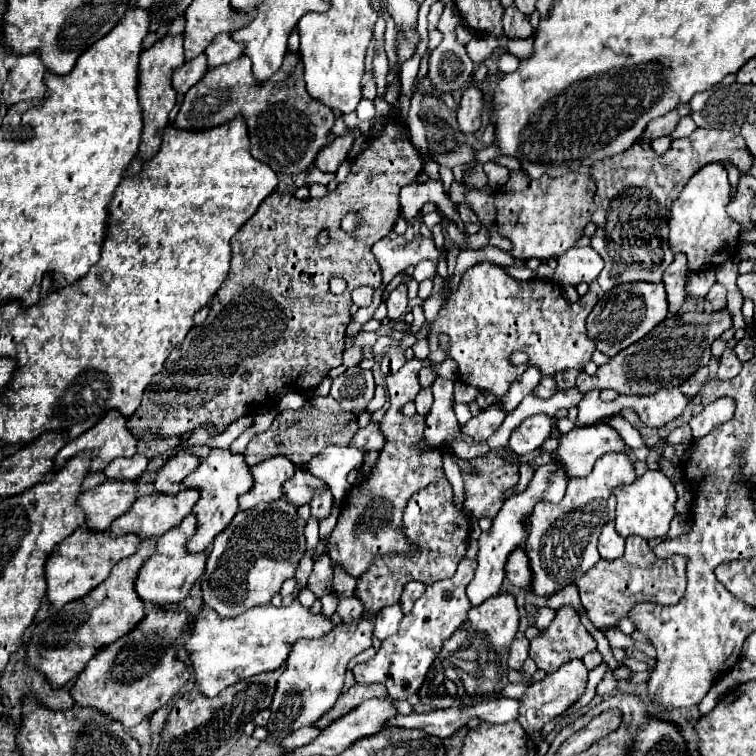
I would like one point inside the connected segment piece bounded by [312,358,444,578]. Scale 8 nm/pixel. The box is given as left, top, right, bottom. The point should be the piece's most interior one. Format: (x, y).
(369, 525)

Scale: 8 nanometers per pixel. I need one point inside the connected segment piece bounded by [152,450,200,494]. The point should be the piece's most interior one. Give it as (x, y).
(169, 479)

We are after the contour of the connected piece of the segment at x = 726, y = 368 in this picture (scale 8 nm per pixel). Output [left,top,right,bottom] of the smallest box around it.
[718,348,742,380]

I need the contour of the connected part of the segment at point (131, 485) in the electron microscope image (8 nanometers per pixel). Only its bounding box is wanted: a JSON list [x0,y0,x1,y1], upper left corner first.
[78,480,136,532]

